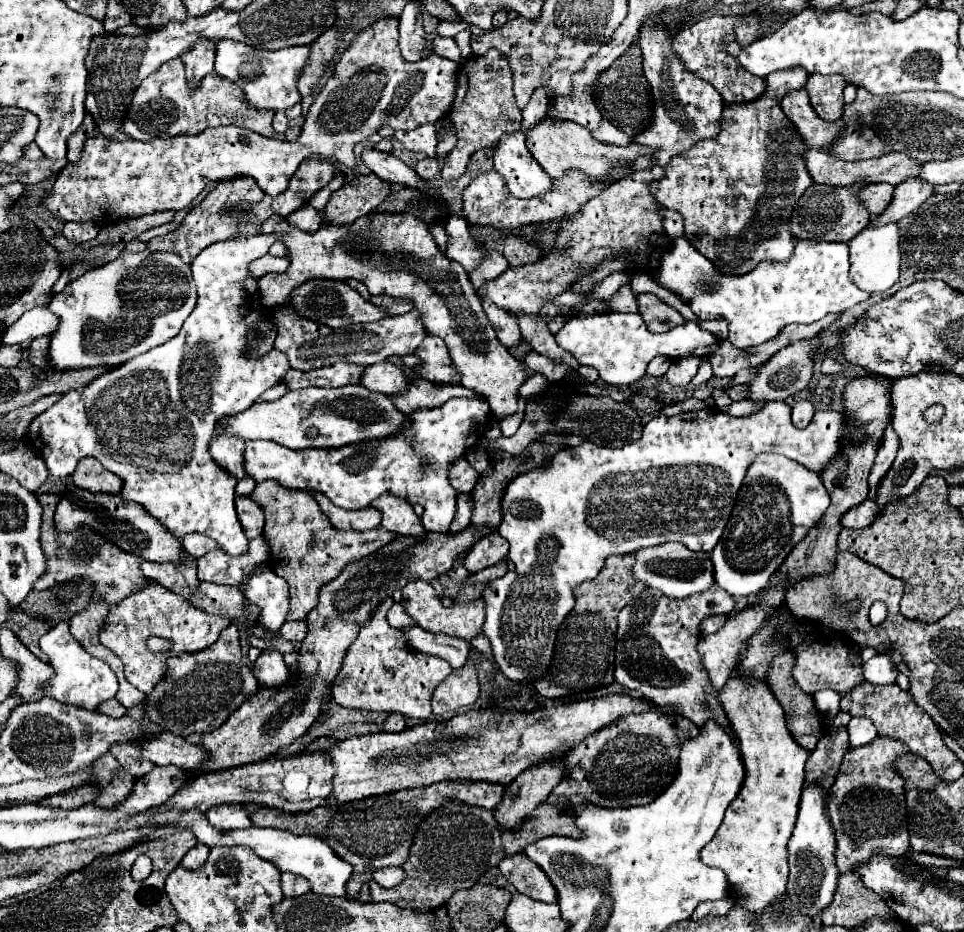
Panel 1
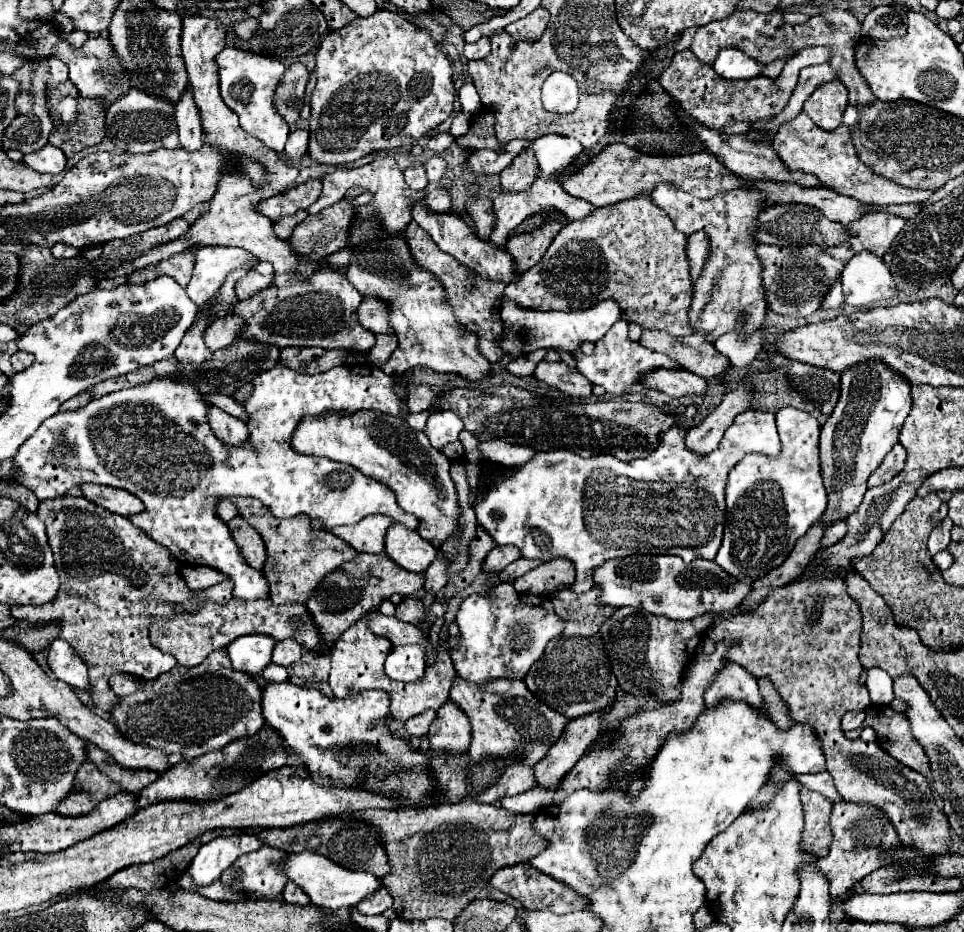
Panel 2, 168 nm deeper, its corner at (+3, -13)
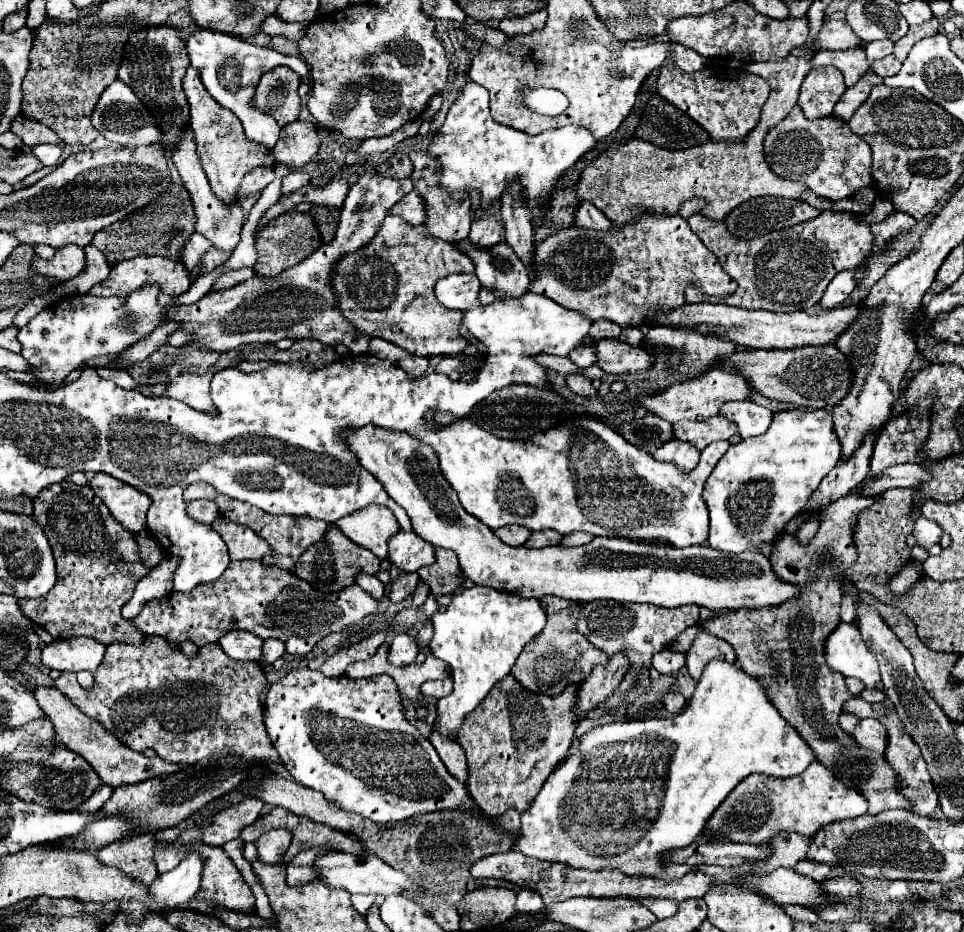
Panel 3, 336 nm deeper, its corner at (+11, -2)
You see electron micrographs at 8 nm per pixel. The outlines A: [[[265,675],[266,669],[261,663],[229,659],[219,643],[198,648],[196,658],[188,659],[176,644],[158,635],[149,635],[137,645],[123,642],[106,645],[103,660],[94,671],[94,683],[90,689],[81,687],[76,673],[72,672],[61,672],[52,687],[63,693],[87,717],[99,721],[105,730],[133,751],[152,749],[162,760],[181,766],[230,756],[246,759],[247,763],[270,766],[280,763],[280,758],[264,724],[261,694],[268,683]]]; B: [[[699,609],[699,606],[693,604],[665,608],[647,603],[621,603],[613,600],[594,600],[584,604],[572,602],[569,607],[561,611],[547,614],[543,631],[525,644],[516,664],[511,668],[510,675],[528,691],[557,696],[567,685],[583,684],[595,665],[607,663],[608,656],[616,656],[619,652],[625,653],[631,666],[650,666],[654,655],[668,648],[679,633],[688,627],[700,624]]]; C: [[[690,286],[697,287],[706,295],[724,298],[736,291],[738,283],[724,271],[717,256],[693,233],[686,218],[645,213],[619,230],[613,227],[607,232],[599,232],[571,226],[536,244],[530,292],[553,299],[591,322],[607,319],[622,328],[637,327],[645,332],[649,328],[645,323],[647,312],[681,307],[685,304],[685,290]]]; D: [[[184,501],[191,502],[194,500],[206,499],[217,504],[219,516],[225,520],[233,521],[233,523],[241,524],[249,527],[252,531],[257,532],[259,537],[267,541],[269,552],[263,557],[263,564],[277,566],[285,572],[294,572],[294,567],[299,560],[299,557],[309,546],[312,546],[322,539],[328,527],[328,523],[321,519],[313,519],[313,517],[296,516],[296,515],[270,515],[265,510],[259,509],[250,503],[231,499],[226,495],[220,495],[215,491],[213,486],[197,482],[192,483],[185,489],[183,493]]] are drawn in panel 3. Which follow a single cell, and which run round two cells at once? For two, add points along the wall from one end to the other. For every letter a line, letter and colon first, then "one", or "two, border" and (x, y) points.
A: one
B: two, border (582, 604), (580, 613), (575, 620), (575, 629), (600, 648), (607, 656)
C: one
D: one

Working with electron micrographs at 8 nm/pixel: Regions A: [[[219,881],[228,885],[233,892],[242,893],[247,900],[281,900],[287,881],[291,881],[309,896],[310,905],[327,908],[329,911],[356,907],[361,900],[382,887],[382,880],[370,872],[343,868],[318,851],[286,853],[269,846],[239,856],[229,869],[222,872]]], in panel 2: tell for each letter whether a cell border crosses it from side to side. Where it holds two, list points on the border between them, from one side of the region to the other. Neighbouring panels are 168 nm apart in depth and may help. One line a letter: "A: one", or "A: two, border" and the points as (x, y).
A: two, border (286, 853), (281, 858), (277, 867), (285, 874), (288, 880)

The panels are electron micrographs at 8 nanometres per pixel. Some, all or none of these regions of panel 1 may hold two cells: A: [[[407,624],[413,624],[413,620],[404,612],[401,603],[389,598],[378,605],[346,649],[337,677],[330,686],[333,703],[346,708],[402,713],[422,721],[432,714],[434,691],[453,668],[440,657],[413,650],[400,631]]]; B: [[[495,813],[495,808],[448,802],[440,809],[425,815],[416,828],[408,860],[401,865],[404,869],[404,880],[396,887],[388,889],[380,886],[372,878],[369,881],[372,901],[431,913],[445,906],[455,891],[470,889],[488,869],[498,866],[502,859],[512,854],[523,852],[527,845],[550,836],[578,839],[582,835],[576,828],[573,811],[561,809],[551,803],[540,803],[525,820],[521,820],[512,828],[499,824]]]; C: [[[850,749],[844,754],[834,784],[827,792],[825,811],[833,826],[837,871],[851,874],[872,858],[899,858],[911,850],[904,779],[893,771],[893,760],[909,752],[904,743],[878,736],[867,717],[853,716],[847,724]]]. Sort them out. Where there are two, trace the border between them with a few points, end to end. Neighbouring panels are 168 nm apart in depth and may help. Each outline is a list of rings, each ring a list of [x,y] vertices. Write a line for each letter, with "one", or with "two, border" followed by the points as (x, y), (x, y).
A: two, border (394, 603), (386, 611), (386, 620), (392, 626), (399, 628)
B: one
C: two, border (879, 736), (876, 736), (870, 742), (850, 748)

